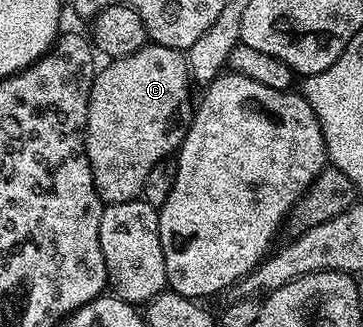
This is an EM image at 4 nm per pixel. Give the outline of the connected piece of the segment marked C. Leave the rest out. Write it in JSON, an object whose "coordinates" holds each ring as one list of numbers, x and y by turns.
{"coordinates":[[154,44,145,45,129,56,110,59,106,64,108,66,105,67,104,70,102,67,102,69,96,73,95,79,93,80,93,88,89,92,89,112,87,113,87,133,85,135,87,159,91,165,91,171,93,172,93,184,97,188,97,192,104,203,134,202,143,193,145,176,149,176,149,168,153,168,153,164,157,164,157,160,161,160,162,158,170,159,172,155,178,151,179,146,185,140,187,129,191,127,193,117,193,98,191,102,193,83,191,81,191,73,187,67,187,55,184,51,165,48,164,46]]}

